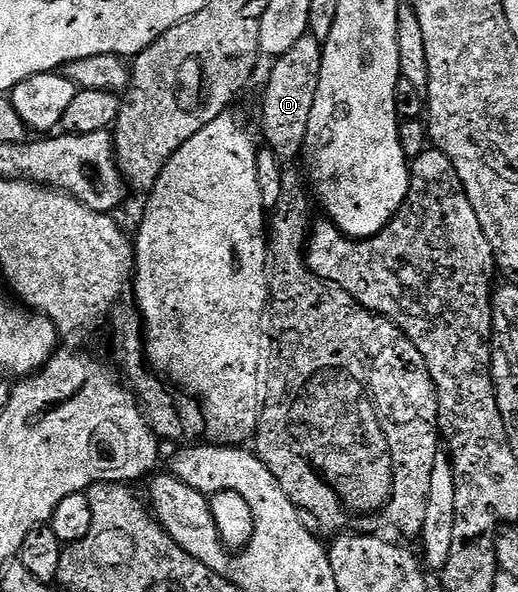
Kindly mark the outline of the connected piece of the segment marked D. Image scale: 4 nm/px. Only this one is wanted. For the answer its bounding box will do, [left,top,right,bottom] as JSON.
[262,32,322,160]

